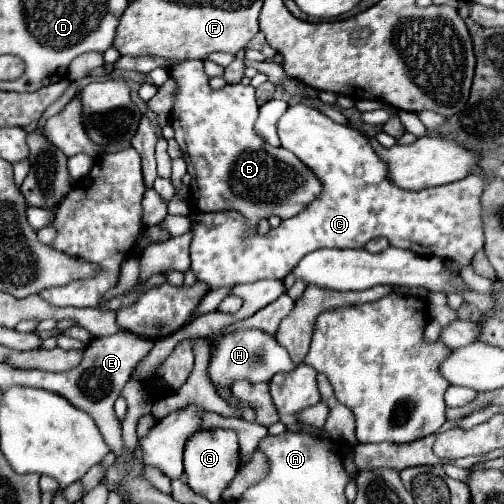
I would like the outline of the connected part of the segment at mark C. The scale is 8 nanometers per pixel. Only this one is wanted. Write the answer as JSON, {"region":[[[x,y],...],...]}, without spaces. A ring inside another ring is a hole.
{"region":[[[295,104],[289,106],[287,112],[279,120],[279,138],[281,146],[291,150],[301,162],[305,162],[317,178],[323,182],[323,192],[297,216],[283,220],[277,228],[271,228],[267,236],[259,236],[257,232],[253,236],[247,236],[247,226],[243,222],[243,216],[237,212],[213,212],[213,214],[201,214],[193,212],[191,218],[191,270],[195,278],[203,284],[207,284],[211,290],[223,288],[223,286],[235,286],[235,284],[247,284],[257,282],[265,278],[279,278],[283,280],[287,272],[309,252],[319,248],[365,248],[369,240],[375,238],[387,238],[391,246],[411,250],[419,256],[437,256],[443,260],[451,260],[459,264],[460,276],[477,293],[487,294],[492,290],[493,282],[475,273],[471,264],[471,258],[477,250],[483,248],[483,226],[481,226],[481,204],[479,196],[483,192],[483,180],[479,176],[467,176],[459,182],[451,182],[445,186],[425,188],[425,190],[409,191],[397,188],[387,180],[387,166],[377,158],[375,150],[371,148],[369,140],[359,134],[357,130],[337,124],[319,110],[315,110],[309,104]]]}

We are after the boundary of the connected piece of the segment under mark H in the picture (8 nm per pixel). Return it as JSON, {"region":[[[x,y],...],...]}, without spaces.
{"region":[[[239,328],[233,332],[225,332],[211,342],[211,356],[207,366],[207,376],[211,384],[219,384],[221,388],[231,388],[237,380],[245,380],[251,384],[269,382],[277,372],[289,372],[295,364],[291,362],[287,350],[277,344],[277,340],[257,328]]]}

